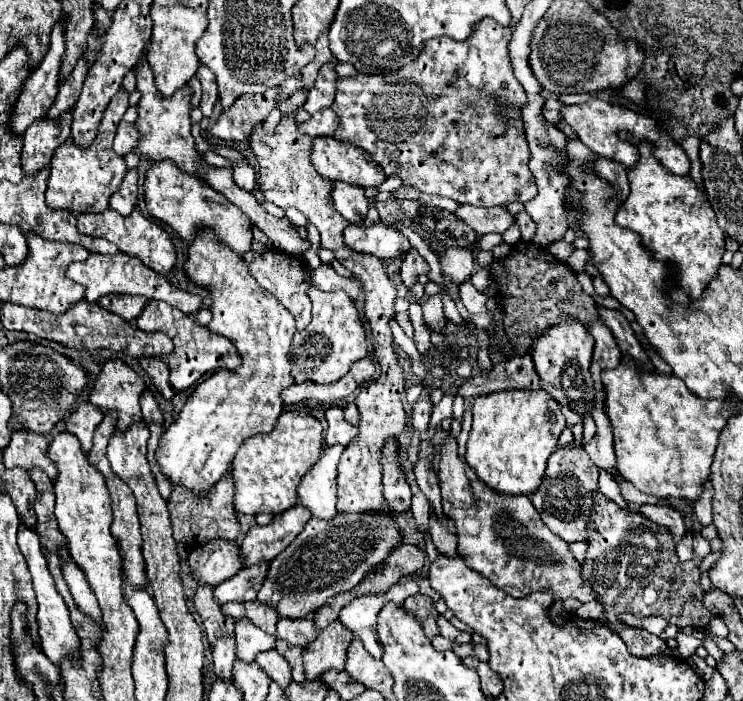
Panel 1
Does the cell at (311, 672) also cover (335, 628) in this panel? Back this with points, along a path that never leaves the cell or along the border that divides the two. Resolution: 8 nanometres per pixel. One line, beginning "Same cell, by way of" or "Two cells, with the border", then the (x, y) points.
Same cell, by way of (321, 665)

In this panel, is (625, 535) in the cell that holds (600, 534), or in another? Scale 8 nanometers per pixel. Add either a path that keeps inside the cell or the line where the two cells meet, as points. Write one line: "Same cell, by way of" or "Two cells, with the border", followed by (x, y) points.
Same cell, by way of (612, 533)

